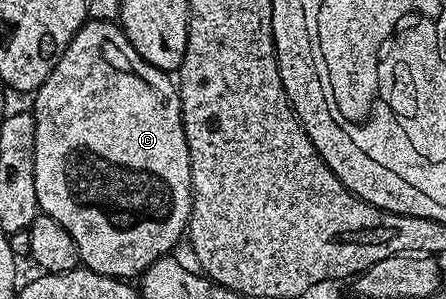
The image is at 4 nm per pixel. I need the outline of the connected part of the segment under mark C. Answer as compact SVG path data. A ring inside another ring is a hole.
M90 20L83 23L83 27L79 29L73 36L73 40L69 40L69 44L65 48L65 52L61 56L61 60L55 62L53 72L49 72L49 76L34 91L35 107L33 113L35 116L35 163L33 164L33 180L37 188L37 200L39 201L39 209L42 213L47 214L53 220L57 220L57 224L61 224L61 228L65 228L65 232L69 232L69 236L73 236L73 244L77 244L77 252L79 253L80 263L86 269L104 274L110 278L120 280L135 280L142 275L144 270L156 262L158 258L166 258L172 253L171 250L179 241L184 241L187 232L187 223L191 220L191 161L189 160L189 144L185 140L185 128L183 127L183 105L179 103L179 91L176 83L173 81L170 73L159 70L153 64L149 64L142 56L133 48L133 44L123 35L122 29L114 22L92 22Z

